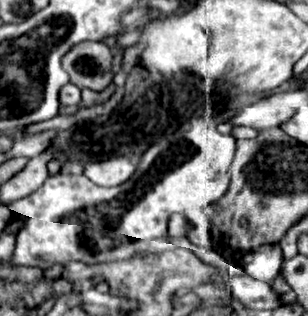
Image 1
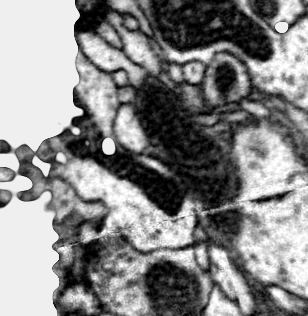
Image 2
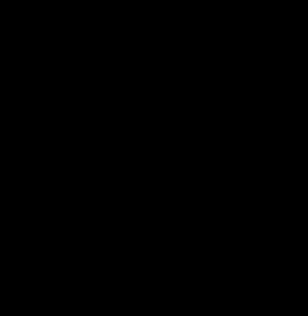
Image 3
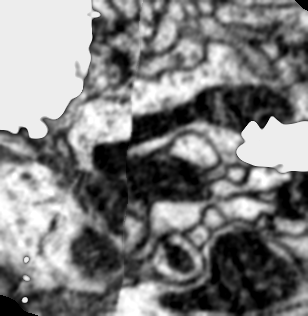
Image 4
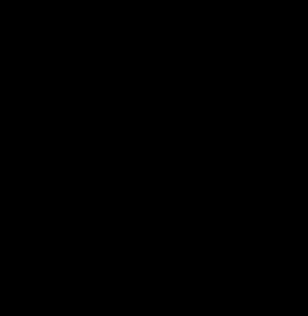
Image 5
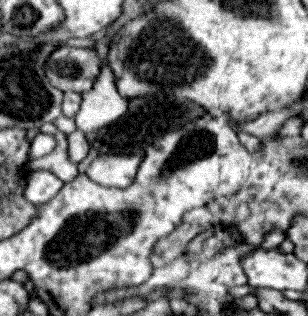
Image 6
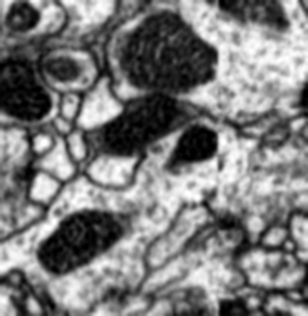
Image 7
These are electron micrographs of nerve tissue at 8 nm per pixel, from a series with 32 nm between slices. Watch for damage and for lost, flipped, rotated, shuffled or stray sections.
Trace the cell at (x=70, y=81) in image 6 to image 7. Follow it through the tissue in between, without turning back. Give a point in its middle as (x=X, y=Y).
(x=71, y=71)

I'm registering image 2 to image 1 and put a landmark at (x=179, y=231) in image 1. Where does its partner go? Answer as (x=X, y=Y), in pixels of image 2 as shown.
(x=87, y=213)

